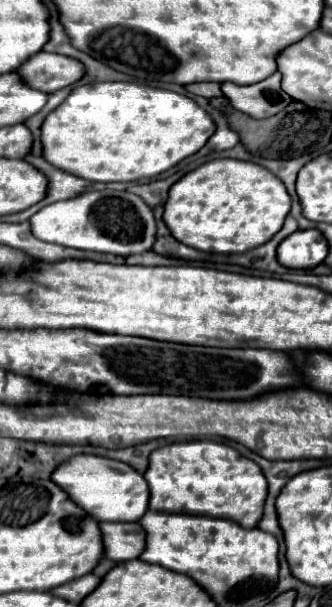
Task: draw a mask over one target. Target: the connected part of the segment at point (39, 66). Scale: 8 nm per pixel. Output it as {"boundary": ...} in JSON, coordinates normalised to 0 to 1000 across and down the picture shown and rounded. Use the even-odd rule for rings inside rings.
{"boundary":[[[114,86],[90,92],[48,119],[72,125],[72,135],[90,145],[120,145],[120,152],[157,155],[241,132],[253,122],[253,112],[223,96],[151,89],[151,86]]]}

